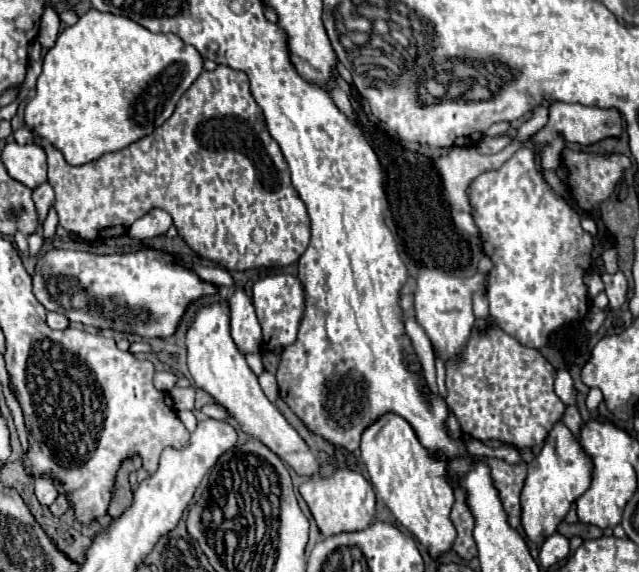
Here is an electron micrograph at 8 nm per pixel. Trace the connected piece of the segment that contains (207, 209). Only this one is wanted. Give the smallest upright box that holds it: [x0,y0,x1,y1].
[45,66,311,270]

